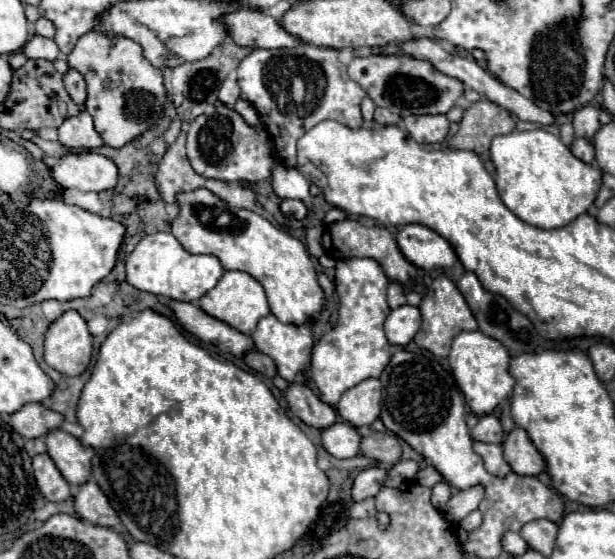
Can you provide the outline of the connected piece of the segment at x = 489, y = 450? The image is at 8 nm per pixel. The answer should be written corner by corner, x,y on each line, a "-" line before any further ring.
475,442
473,448
475,448
475,452
483,458
485,468
487,468
489,474
499,476
499,478
505,478
507,474
511,474
511,466
505,462
505,458
503,458
503,448
501,448
501,446

